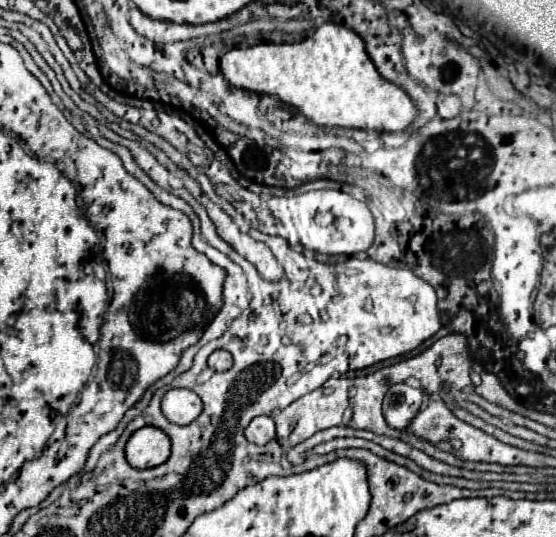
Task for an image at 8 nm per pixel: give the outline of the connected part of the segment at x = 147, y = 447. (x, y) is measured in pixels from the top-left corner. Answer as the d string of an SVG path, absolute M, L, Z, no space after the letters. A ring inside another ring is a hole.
M156 427L138 429L126 443L126 459L136 469L150 469L170 457L170 437Z

